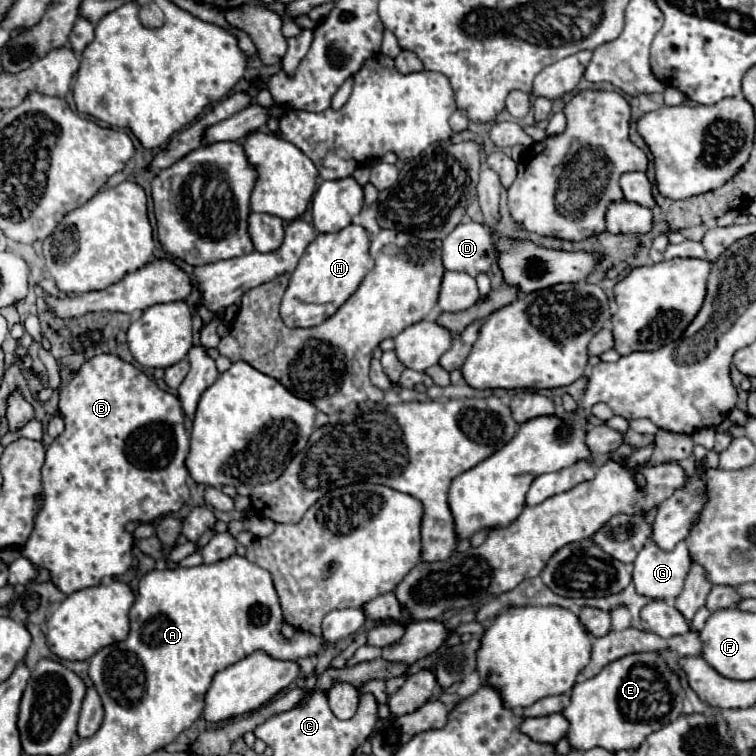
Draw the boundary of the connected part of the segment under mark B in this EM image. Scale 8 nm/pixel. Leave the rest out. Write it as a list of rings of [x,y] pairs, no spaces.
[[[101,353],[101,355],[95,355],[89,361],[85,361],[75,371],[75,375],[67,381],[67,385],[59,389],[59,413],[65,419],[65,431],[47,447],[45,465],[41,469],[41,475],[43,475],[43,509],[39,511],[37,521],[35,521],[35,529],[33,529],[33,533],[31,533],[27,545],[23,547],[21,553],[27,559],[31,559],[35,565],[45,567],[51,573],[51,581],[55,583],[55,587],[61,593],[71,595],[79,589],[99,585],[103,577],[117,577],[117,575],[123,575],[129,569],[131,547],[133,547],[133,535],[125,533],[125,525],[129,521],[153,523],[157,519],[163,519],[169,513],[177,513],[187,503],[187,499],[189,499],[189,489],[187,489],[189,473],[185,469],[185,457],[187,457],[187,451],[189,451],[189,435],[183,427],[185,415],[183,415],[179,399],[175,395],[159,389],[157,383],[151,377],[147,377],[141,369],[137,369],[135,365],[131,365],[131,363],[119,359],[117,355],[111,355],[111,353]]]

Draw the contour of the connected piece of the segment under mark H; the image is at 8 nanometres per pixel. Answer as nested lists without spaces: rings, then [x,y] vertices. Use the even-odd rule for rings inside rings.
[[[349,225],[339,233],[319,233],[289,277],[289,287],[281,301],[281,319],[287,327],[315,327],[323,323],[357,291],[371,267],[369,235],[361,225]]]

